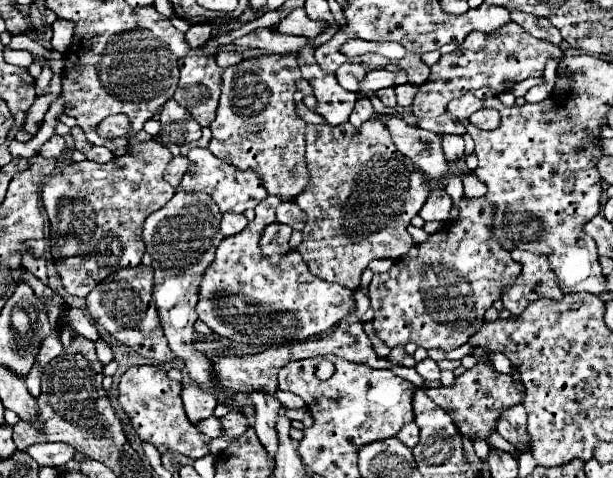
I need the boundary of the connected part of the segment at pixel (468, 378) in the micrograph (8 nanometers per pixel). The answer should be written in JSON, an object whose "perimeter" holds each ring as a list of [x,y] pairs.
{"perimeter":[[[475,347],[473,355],[477,357],[477,365],[467,369],[461,377],[457,377],[455,387],[437,387],[437,389],[425,391],[441,409],[453,413],[453,421],[457,423],[459,431],[469,439],[473,439],[473,437],[487,439],[489,431],[495,429],[495,421],[501,415],[501,411],[523,401],[523,397],[519,395],[519,391],[513,385],[511,375],[497,373],[491,367],[491,363],[485,361],[485,353],[487,351],[483,347]]]}

